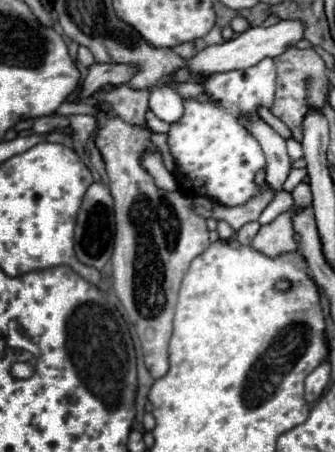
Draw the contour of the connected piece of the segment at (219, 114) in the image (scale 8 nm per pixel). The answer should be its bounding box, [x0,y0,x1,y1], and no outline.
[167,59,275,207]

